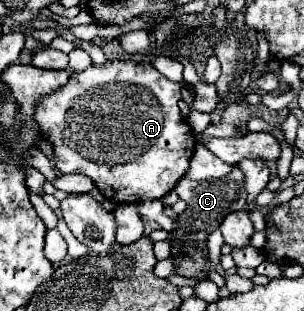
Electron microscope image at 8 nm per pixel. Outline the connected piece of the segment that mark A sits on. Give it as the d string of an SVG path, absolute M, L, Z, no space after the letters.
M107 60L105 64L101 64L101 66L95 66L95 64L91 64L87 70L83 70L83 72L73 72L71 76L69 76L69 82L65 84L65 86L59 86L55 92L51 92L51 94L45 94L43 98L41 98L41 102L37 102L37 106L35 106L35 114L33 114L33 118L35 118L35 122L37 122L37 126L39 126L39 130L41 130L41 134L47 138L47 142L51 144L51 148L53 148L53 162L55 162L55 168L61 172L61 174L85 174L85 176L89 176L93 182L95 182L95 186L99 188L99 192L109 200L109 202L113 202L113 204L139 204L139 202L143 202L143 200L159 200L159 198L163 198L165 194L169 194L175 186L177 186L177 182L183 178L183 174L187 172L187 168L189 168L189 160L191 160L191 156L193 156L193 152L195 152L195 132L193 132L193 128L187 124L187 120L181 116L181 112L179 112L179 106L177 106L177 102L181 100L181 86L177 84L177 82L171 82L171 80L167 80L163 74L159 74L151 64L139 64L139 62L133 62L133 60Z

